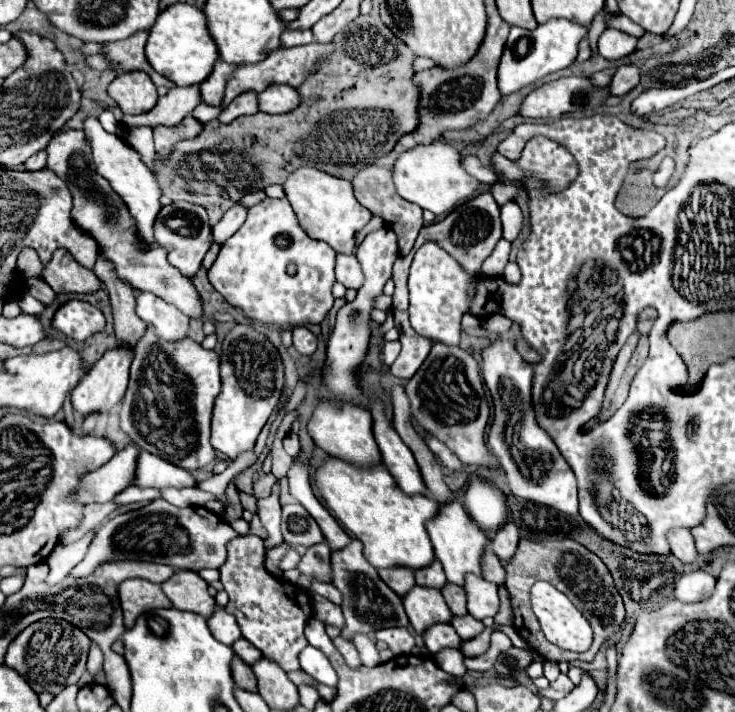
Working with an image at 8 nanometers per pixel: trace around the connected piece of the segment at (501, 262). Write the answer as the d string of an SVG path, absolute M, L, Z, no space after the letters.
M501 238L496 244L493 254L483 264L483 276L499 278L503 274L503 268L507 264L507 260L509 260L509 250L511 250L511 244L509 244L509 241Z

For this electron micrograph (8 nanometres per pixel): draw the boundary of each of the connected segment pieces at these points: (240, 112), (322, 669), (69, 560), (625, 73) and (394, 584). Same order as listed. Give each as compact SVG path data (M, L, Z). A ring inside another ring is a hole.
M245 92L241 96L237 96L237 100L233 100L233 104L229 104L229 108L225 108L219 114L219 122L223 124L231 124L235 118L239 116L249 116L257 112L257 94L255 92Z
M307 646L299 654L299 662L301 662L301 670L305 670L309 676L319 680L321 684L327 684L327 686L335 686L337 684L337 674L335 674L333 666L325 658L325 654L321 654L317 648Z
M95 529L88 531L86 536L78 542L68 545L56 545L51 554L46 558L50 572L47 578L47 584L54 586L69 586L71 579L68 577L71 569L82 561L86 555L88 547L96 533ZM56 581L61 584L57 584Z
M621 66L617 68L611 84L609 84L609 94L611 96L625 96L629 94L635 86L639 84L639 72L635 66Z
M381 568L379 576L399 596L407 594L415 586L415 578L413 578L413 572L409 568Z

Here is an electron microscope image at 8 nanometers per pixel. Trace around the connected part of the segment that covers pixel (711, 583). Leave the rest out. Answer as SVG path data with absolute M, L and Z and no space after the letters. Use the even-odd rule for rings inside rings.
M691 570L685 572L677 586L675 586L675 596L683 602L697 602L697 600L705 600L711 596L715 588L715 576L705 572L705 570Z

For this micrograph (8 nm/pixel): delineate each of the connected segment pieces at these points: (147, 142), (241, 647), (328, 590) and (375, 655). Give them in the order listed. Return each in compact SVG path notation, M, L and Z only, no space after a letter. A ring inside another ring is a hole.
M143 126L143 128L129 128L125 138L135 144L135 150L141 154L141 160L145 160L145 164L155 172L155 166L153 166L155 148L153 148L151 128L145 128L145 126Z
M239 638L237 644L231 646L235 650L235 654L245 662L245 664L255 664L259 658L261 658L261 652L257 648L253 648L253 644L249 644L249 640L245 638Z
M313 582L311 584L311 590L313 592L317 592L317 594L321 594L321 596L325 596L325 598L329 598L333 604L337 604L337 606L341 606L341 592L337 592L337 588L333 586L333 584L321 584L321 582Z
M357 634L351 638L351 642L355 644L363 666L379 666L379 652L375 648L375 642L367 634Z

